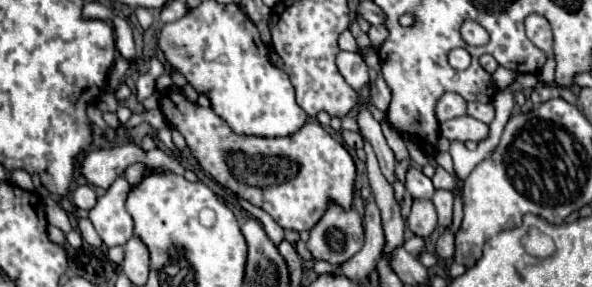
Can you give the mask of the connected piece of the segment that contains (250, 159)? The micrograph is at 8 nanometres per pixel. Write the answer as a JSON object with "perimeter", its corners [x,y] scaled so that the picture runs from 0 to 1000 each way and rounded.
{"perimeter":[[[307,317],[274,324],[270,380],[284,429],[304,449],[345,596],[351,596],[372,645],[453,735],[473,791],[497,798],[503,812],[524,805],[524,791],[554,735],[557,707],[574,714],[581,735],[595,728],[601,631],[598,554],[578,498],[561,484],[561,470],[541,443],[541,429],[520,422],[510,449],[486,477],[449,484],[399,470],[358,380],[318,359]]]}

